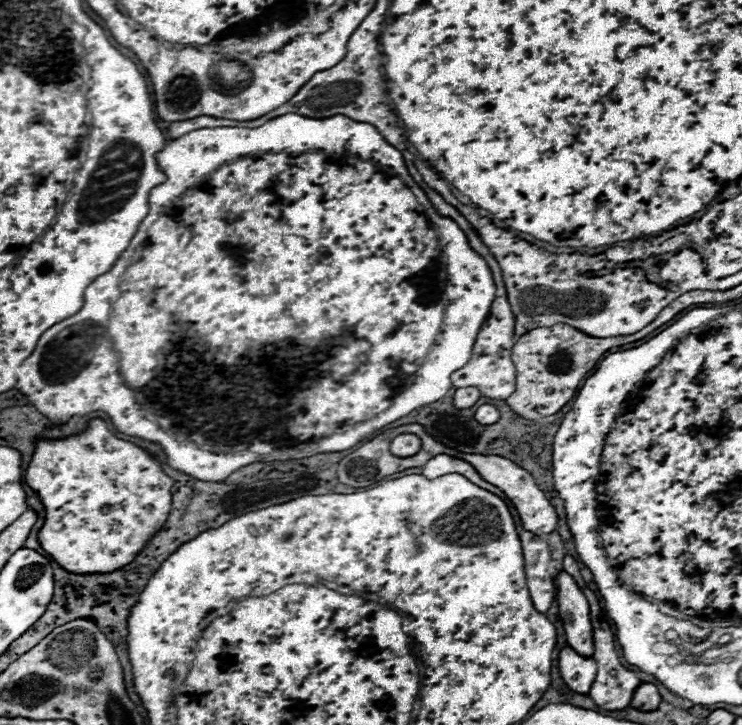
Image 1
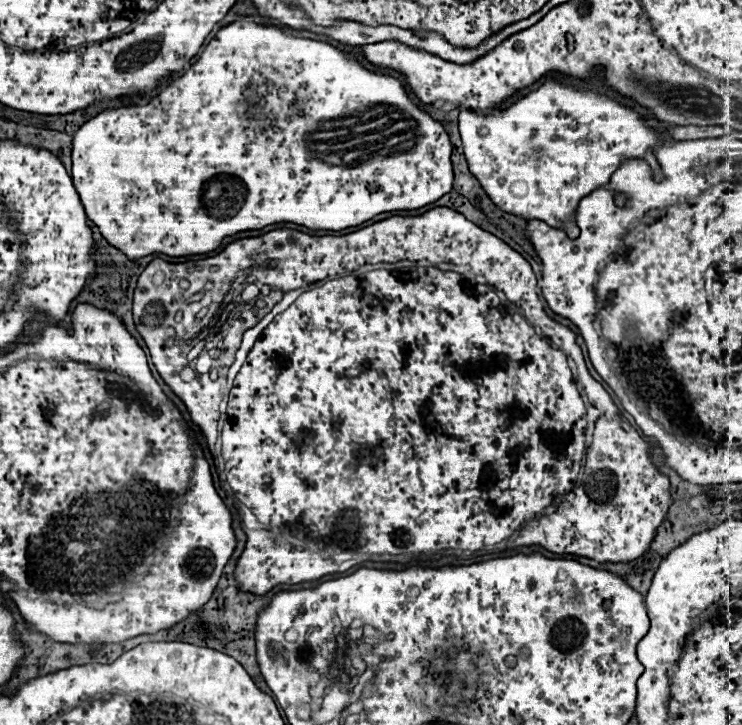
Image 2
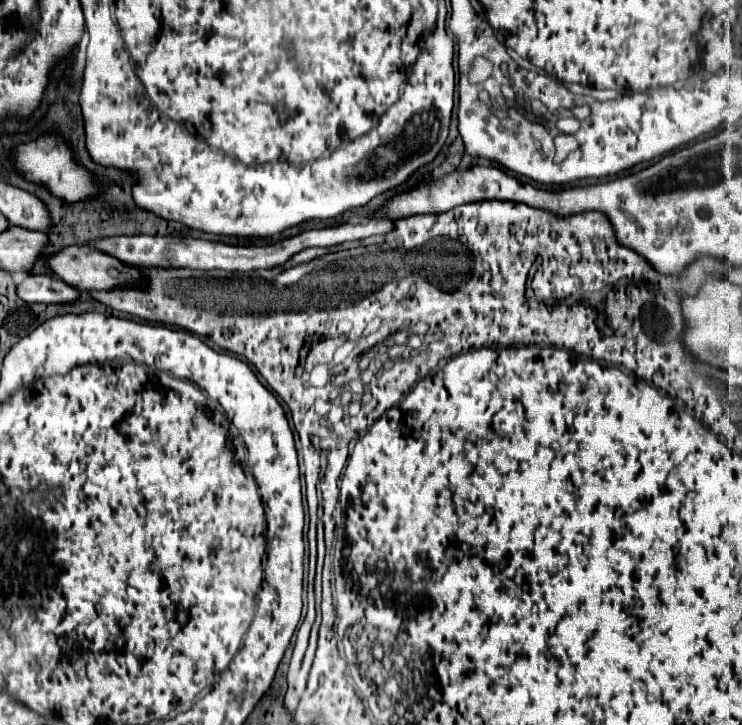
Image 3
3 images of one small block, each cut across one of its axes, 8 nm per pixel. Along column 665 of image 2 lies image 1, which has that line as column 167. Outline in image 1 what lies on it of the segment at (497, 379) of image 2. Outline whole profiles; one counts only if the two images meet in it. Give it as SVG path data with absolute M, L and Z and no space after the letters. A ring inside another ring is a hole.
M92 418L92 420L86 424L86 428L84 428L82 432L76 432L76 434L72 434L72 436L54 438L54 440L36 440L34 444L36 444L36 448L34 448L32 460L30 460L28 468L26 468L24 480L26 480L26 484L38 494L40 502L46 504L46 506L44 506L44 524L42 524L42 528L38 530L38 544L42 546L42 550L44 550L46 554L50 554L50 558L52 558L62 570L72 572L72 574L76 572L76 574L82 574L82 576L116 572L116 570L124 568L126 564L130 564L130 562L144 550L146 542L150 542L150 540L162 530L162 526L166 524L166 518L168 518L170 508L172 508L172 494L170 494L170 490L172 490L174 480L172 480L170 476L166 476L166 472L162 470L162 462L160 462L158 456L152 456L148 450L144 450L144 448L140 448L140 446L136 446L136 444L132 444L132 442L126 442L126 440L116 438L116 436L108 430L108 426L106 426L106 422L104 422L102 418Z

